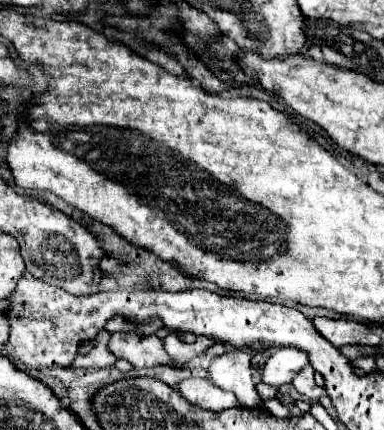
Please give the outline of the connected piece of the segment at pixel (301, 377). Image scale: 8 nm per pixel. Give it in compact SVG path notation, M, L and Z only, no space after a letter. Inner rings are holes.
M310 365L306 369L302 369L302 373L298 373L298 377L296 377L296 381L292 385L296 387L298 393L302 393L304 397L308 397L312 401L318 401L320 397L326 395L324 387L316 385L316 381L314 381L314 369Z

